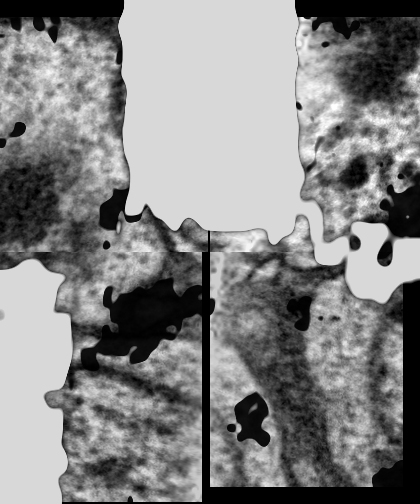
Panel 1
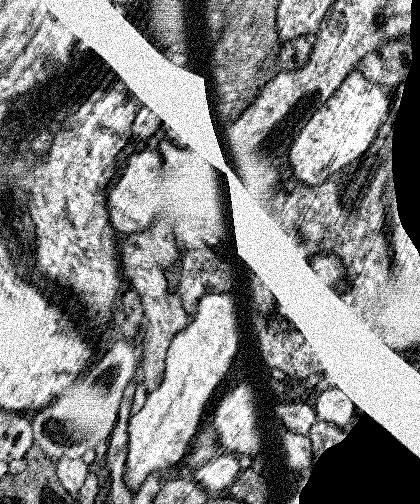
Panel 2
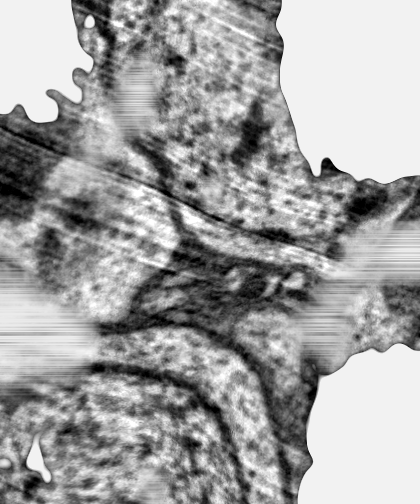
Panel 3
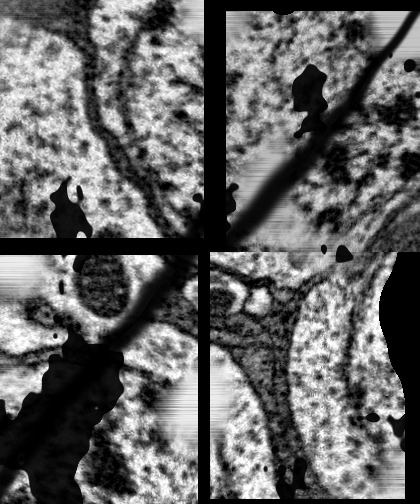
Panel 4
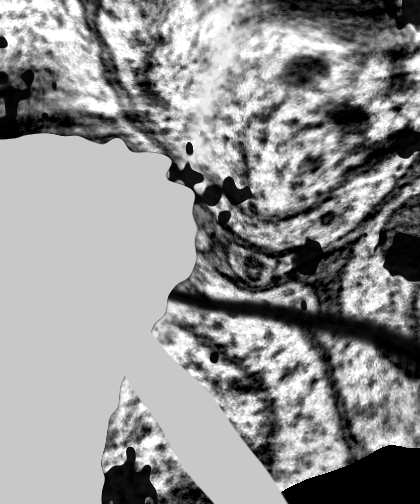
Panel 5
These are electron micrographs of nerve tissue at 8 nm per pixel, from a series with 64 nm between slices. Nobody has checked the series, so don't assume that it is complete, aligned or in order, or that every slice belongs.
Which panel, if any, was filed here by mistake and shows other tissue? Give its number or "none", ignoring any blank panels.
2

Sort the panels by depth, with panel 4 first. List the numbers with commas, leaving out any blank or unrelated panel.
4, 1, 3, 5

